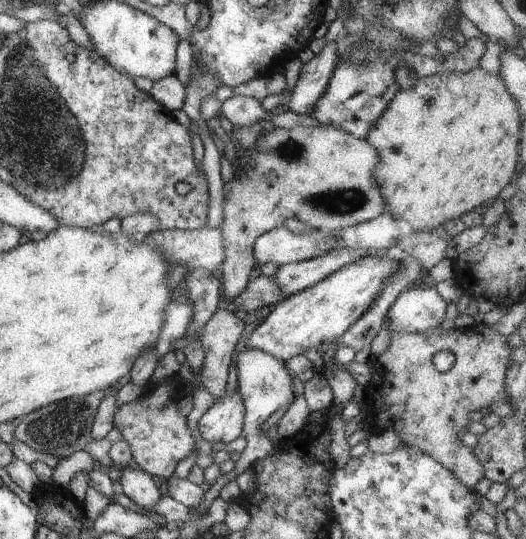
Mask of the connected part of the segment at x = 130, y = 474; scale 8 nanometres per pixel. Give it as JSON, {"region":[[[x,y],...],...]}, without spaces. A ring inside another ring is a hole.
{"region":[[[133,463],[120,471],[118,482],[122,485],[123,493],[139,508],[149,510],[162,498],[157,479],[142,467]]]}

